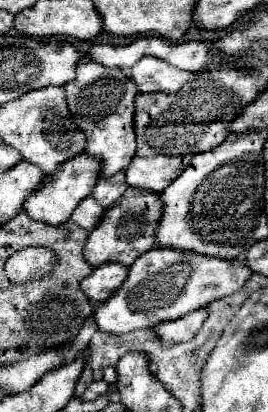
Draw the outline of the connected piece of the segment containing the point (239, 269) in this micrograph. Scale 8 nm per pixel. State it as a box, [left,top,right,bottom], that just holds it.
[95,248,251,334]

